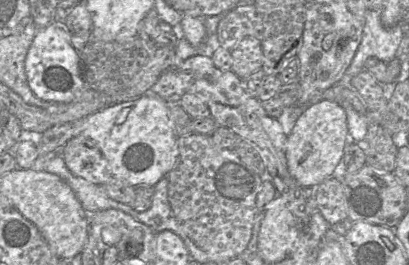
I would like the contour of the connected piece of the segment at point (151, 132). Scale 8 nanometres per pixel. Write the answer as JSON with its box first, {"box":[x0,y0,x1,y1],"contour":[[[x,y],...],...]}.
{"box":[32,93,178,187],"contour":[[[147,93],[133,101],[109,104],[82,119],[50,127],[42,133],[32,169],[43,170],[49,159],[61,155],[62,147],[70,139],[85,136],[97,144],[113,177],[132,187],[140,184],[154,187],[174,168],[177,157],[178,136],[169,117],[169,108],[161,98]]]}

